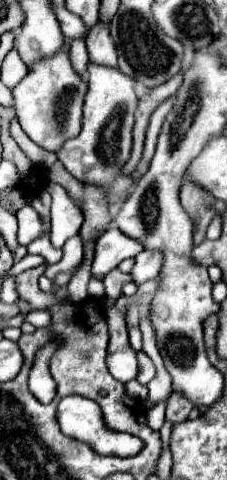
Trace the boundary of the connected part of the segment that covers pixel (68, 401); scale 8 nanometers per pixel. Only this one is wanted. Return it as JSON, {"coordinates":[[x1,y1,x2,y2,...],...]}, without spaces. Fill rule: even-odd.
{"coordinates":[[69,395,69,397,63,397,59,401,59,407,57,407,57,421,59,421,59,427,61,431,67,435,67,437,73,437,77,441,83,441,87,443,93,451,97,451,99,455,117,455,117,457,129,457,129,455,137,455,143,448,141,439,130,435,129,433,119,433,119,431,113,431,109,429,105,423,103,423,103,413,101,413,101,407,91,401,91,399,85,399,81,395]]}

